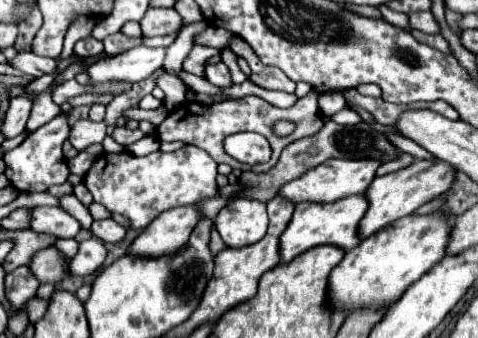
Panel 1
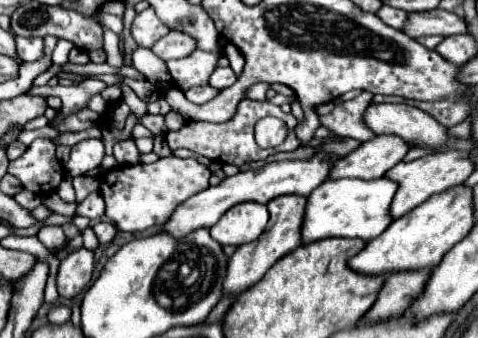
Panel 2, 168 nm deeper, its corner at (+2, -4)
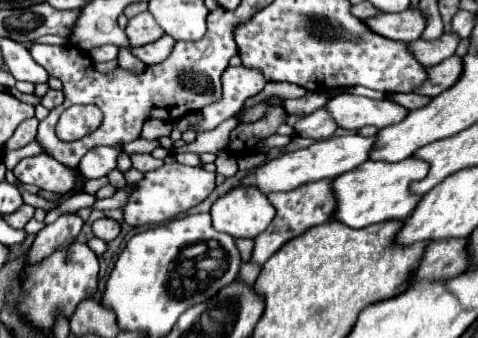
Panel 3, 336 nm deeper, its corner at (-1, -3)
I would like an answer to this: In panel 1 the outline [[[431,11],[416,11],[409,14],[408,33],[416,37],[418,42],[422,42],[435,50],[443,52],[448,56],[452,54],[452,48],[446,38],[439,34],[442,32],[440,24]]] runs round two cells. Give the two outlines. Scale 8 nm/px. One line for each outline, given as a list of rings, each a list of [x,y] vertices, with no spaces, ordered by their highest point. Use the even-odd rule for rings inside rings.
[[[416,11],[409,14],[409,29],[416,29],[426,34],[439,34],[442,32],[440,24],[431,11]]]
[[[407,29],[408,33],[411,33],[413,37],[416,37],[418,42],[422,42],[435,50],[439,50],[443,52],[443,54],[447,54],[448,56],[452,54],[452,48],[450,48],[450,44],[448,44],[446,38],[442,36],[442,34],[426,34],[416,29]]]

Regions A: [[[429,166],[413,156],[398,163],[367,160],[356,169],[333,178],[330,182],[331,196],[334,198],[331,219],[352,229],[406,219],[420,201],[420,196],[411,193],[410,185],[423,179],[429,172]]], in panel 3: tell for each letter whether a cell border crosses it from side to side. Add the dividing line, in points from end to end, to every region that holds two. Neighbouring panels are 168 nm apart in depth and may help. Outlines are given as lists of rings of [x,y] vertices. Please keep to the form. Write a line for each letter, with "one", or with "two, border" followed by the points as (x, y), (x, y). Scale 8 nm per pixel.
A: one

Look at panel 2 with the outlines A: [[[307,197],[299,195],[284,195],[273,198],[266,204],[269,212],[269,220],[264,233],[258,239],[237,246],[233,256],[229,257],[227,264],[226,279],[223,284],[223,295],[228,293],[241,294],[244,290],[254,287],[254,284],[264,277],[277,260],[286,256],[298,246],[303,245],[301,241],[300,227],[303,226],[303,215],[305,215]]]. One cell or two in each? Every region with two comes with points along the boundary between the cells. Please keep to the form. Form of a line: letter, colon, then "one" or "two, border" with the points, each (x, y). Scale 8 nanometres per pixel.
A: one

